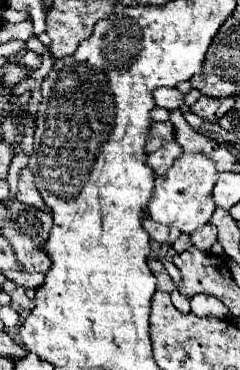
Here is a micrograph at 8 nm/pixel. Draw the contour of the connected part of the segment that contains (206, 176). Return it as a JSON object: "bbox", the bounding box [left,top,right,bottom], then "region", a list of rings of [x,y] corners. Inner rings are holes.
{"bbox":[150,154,218,234],"region":[[[182,154],[174,166],[164,174],[156,176],[154,198],[150,200],[150,218],[164,226],[174,226],[184,234],[192,234],[206,226],[214,214],[214,202],[210,198],[214,182],[218,178],[214,160],[204,154]]]}

